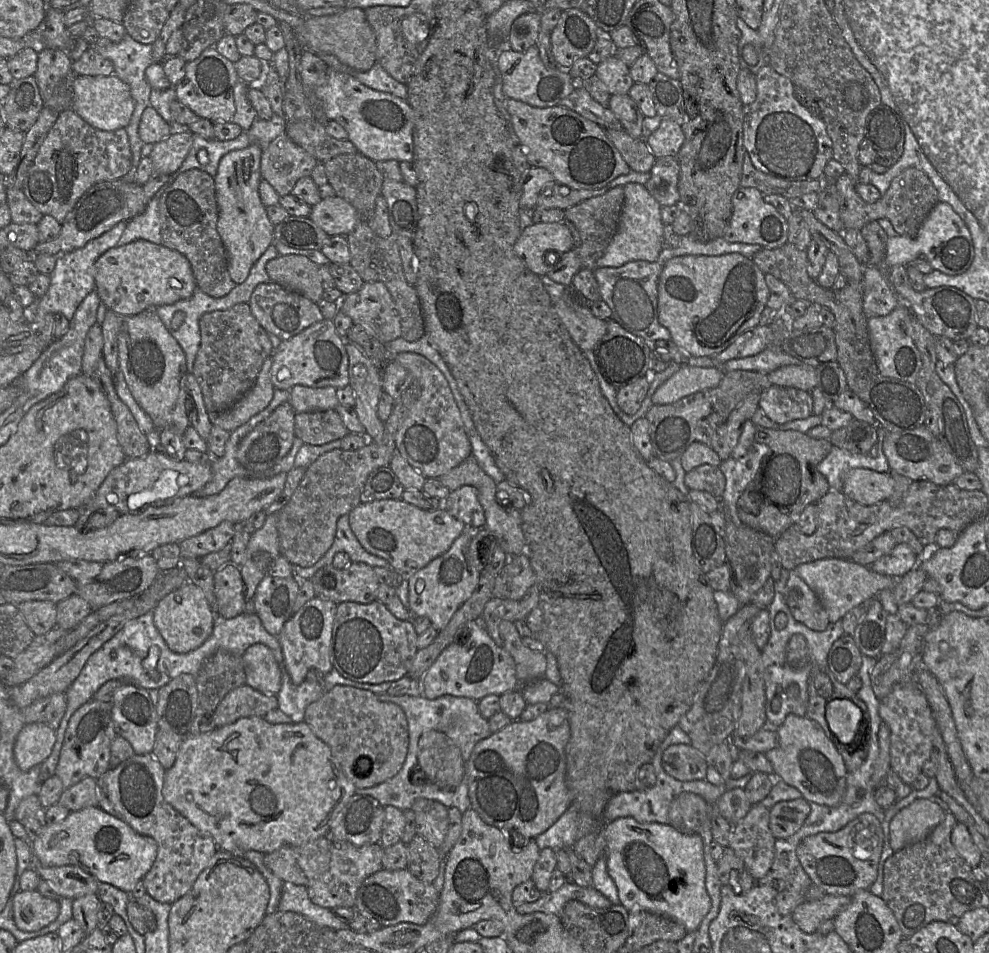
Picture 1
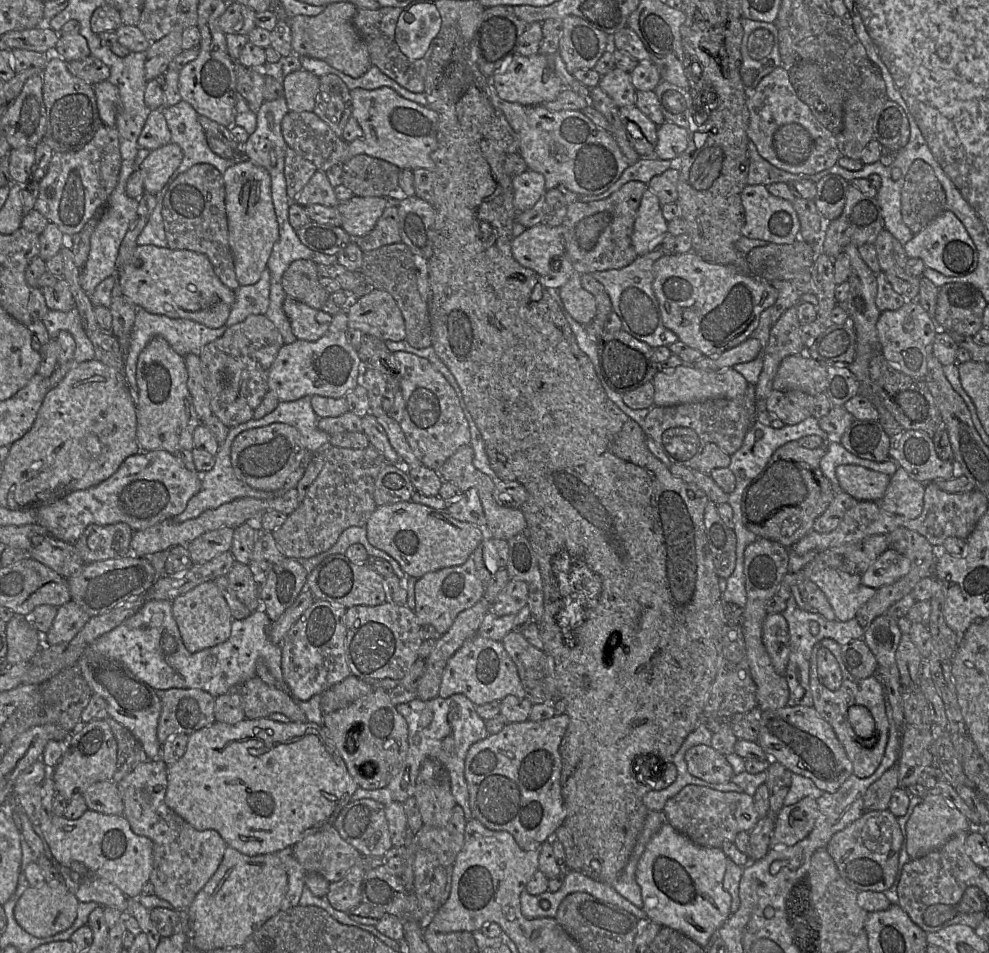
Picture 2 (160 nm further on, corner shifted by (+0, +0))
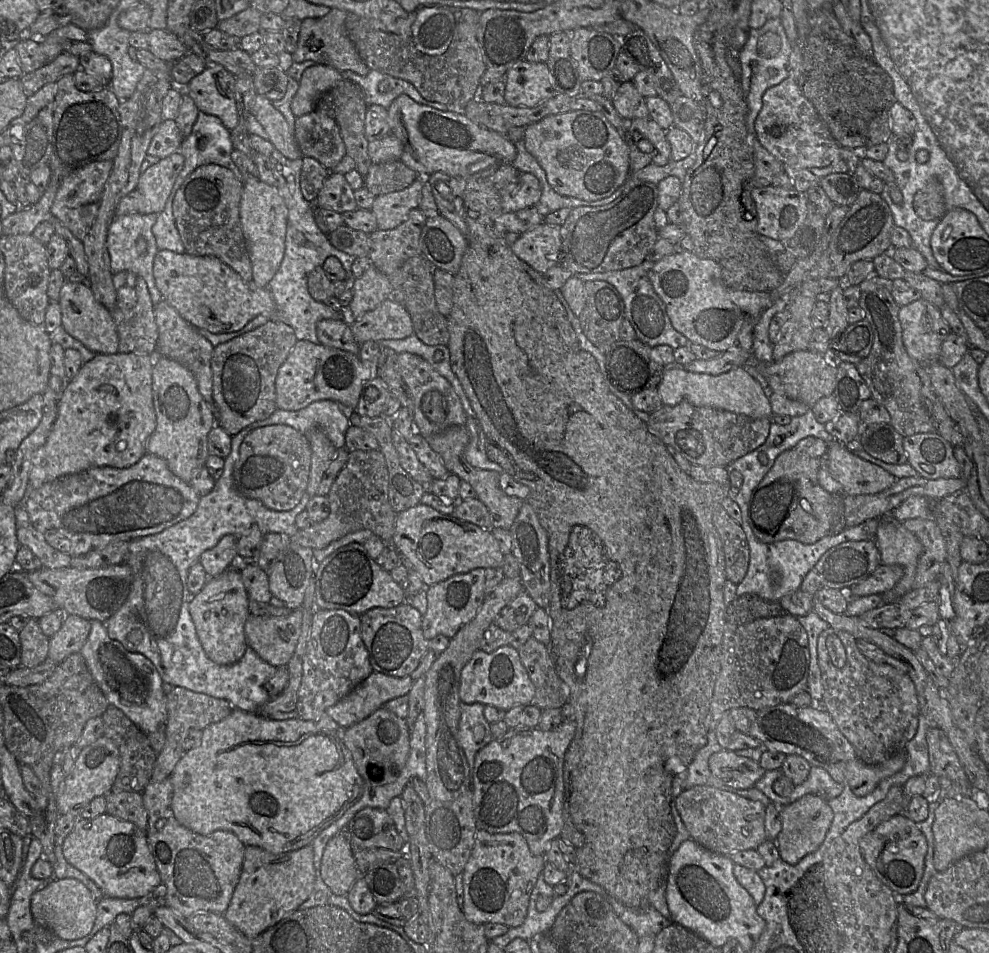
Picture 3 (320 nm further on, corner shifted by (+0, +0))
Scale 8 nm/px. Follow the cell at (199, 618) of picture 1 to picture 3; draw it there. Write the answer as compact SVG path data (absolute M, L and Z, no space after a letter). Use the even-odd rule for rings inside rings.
M229 568L222 574L209 578L203 589L192 596L189 612L198 639L209 659L219 665L231 665L244 655L246 643L244 625L249 615L249 597L242 583L240 571Z

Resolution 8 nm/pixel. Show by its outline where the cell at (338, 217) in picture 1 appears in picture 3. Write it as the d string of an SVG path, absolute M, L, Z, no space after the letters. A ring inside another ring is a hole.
M417 177L411 186L376 196L371 207L378 230L390 230L407 220L409 212L418 208L425 179Z

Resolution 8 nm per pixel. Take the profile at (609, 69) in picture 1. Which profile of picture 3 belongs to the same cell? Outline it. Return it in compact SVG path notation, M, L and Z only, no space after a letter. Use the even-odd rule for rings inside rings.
M633 81L622 82L611 100L616 111L626 121L650 118L646 100L639 93Z

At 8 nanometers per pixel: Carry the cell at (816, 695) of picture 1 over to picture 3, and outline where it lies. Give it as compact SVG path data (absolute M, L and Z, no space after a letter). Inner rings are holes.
M828 628L818 638L818 663L821 670L822 705L841 733L853 745L856 756L868 765L878 765L895 753L904 752L906 744L915 737L919 725L920 706L915 683L904 672L888 665L875 663L858 649L856 639L848 632Z

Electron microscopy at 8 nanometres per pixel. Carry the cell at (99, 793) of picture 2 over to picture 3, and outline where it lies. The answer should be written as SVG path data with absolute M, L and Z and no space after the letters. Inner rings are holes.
M109 792L105 795L106 813L134 823L145 832L148 826L148 813L143 805L140 792Z

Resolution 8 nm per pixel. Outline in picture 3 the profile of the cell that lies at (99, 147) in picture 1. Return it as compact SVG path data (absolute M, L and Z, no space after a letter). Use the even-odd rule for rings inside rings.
M104 160L94 162L61 180L50 212L80 241L85 239L94 224L100 206L102 192L112 167L113 161Z

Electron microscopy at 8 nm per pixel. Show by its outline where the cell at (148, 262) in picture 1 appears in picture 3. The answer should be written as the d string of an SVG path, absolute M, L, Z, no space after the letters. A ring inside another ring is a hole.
M159 250L154 258L153 275L162 299L198 330L213 334L235 332L259 315L274 320L276 309L270 291L245 281L231 267L214 256L194 256Z

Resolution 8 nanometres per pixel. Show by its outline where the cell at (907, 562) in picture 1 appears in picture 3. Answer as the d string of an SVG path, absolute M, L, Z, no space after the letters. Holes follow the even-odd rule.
M881 564L867 579L851 586L848 595L852 597L883 595L893 589L903 575L904 569L900 565Z

